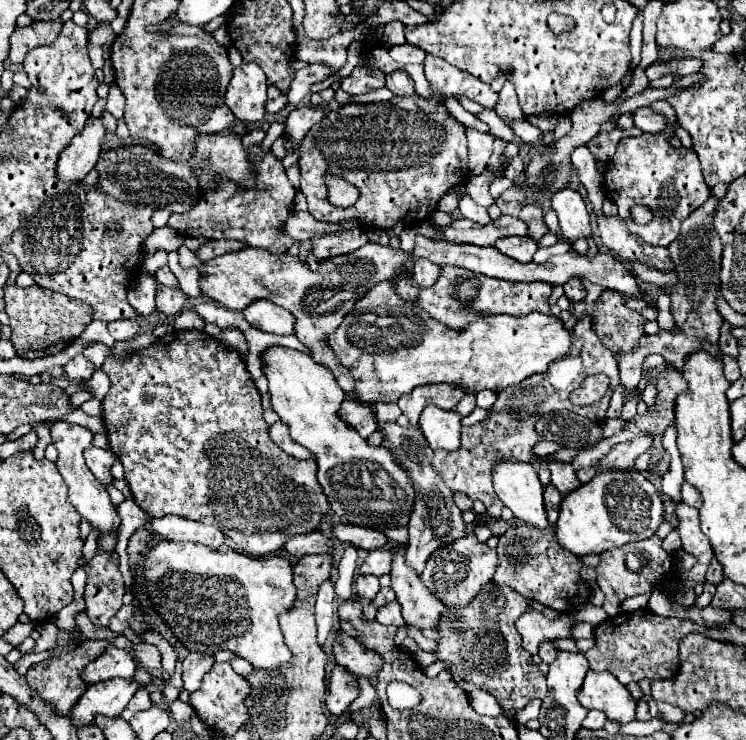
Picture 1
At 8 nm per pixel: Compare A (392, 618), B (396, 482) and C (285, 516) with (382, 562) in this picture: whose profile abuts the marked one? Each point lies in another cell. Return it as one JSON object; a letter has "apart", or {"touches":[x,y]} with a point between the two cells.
{"A":"apart","B":"apart","C":"apart"}

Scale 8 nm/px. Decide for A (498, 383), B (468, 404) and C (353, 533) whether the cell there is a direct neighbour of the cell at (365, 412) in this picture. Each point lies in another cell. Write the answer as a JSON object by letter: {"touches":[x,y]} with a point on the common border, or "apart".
{"A":{"touches":[361,401]},"B":"apart","C":"apart"}

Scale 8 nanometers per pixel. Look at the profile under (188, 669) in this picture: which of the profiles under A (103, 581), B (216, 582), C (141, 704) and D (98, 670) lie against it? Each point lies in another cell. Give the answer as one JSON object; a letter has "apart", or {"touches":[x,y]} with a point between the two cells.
{"A":"apart","B":{"touches":[202,652]},"C":"apart","D":"apart"}

